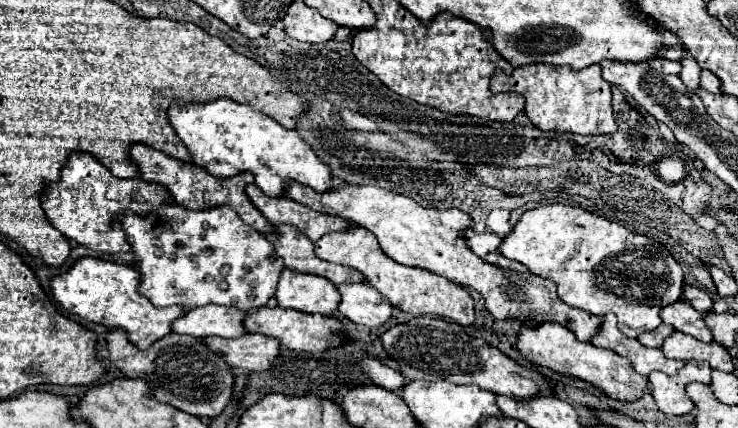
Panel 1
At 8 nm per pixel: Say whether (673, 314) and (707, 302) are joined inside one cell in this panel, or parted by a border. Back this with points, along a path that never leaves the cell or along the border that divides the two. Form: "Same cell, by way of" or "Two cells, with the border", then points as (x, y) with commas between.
Two cells, with the border (682, 300), (685, 300), (689, 305), (691, 305), (691, 307), (693, 307), (693, 309), (696, 309), (697, 311), (699, 311), (699, 313), (703, 314)

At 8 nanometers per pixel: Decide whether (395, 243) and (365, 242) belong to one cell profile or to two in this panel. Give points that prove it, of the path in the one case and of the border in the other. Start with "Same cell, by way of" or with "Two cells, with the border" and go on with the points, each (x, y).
Two cells, with the border (349, 221), (361, 225), (362, 228), (374, 233), (382, 252), (387, 257), (393, 259), (393, 261), (409, 267), (428, 269), (431, 273), (440, 275)

